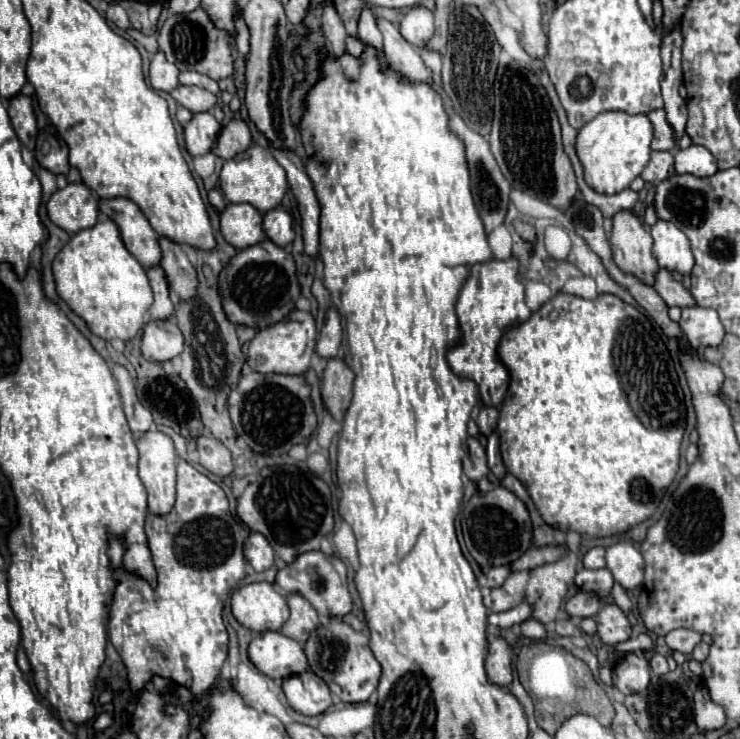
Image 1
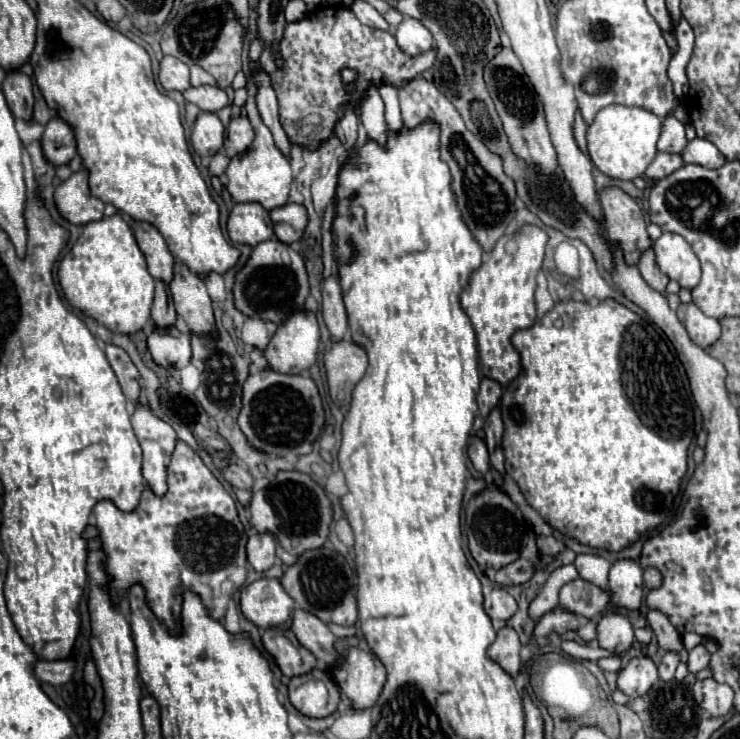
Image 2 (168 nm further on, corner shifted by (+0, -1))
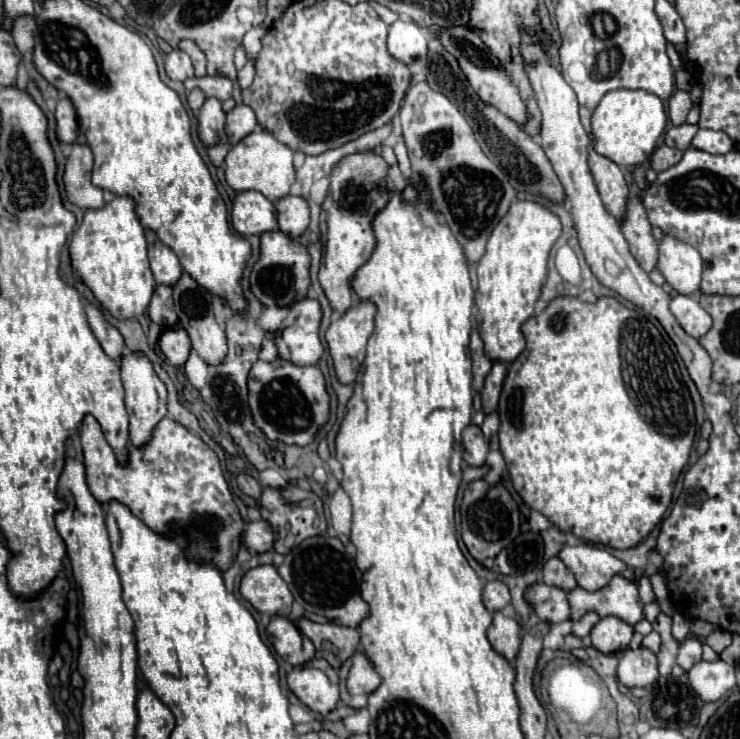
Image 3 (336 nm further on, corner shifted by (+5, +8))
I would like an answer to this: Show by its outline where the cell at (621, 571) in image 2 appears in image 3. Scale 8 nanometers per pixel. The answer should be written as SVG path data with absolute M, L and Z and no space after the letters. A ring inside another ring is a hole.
M615 575L607 587L595 593L587 593L585 589L575 587L567 597L571 603L573 621L589 611L595 611L599 617L613 615L631 625L643 619L643 601L639 597L639 589L623 575Z

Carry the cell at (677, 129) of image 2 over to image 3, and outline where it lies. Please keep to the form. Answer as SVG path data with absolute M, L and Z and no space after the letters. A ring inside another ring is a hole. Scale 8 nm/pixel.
M683 123L683 125L679 125L679 127L669 127L667 131L665 131L665 135L663 135L663 141L665 141L665 145L669 145L669 147L675 147L675 149L681 149L681 151L685 151L685 149L689 149L689 145L691 145L691 139L695 137L695 133L697 133L697 125L687 125L687 123Z

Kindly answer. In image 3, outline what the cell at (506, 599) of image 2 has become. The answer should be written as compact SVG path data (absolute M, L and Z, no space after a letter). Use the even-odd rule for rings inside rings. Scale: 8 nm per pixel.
M489 581L483 589L483 605L487 607L489 613L495 613L495 611L501 611L505 609L505 605L509 605L511 601L511 595L509 595L509 589L503 581Z

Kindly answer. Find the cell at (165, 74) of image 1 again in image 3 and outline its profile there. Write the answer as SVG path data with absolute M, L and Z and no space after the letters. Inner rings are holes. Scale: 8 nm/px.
M173 49L171 53L165 55L165 73L173 81L185 81L193 77L193 65L187 53Z

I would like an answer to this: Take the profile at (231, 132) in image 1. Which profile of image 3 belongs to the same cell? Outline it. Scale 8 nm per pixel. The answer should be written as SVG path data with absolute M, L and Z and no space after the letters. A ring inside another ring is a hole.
M235 105L227 113L225 131L227 131L227 139L231 145L239 143L239 139L243 139L245 135L249 135L255 129L257 129L257 119L255 119L255 113L251 111L251 107Z

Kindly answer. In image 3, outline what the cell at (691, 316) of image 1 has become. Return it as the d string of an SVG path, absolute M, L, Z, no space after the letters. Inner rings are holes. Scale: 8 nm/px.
M677 295L671 301L671 311L679 325L695 339L703 337L711 329L711 315L707 315L707 311L693 295Z

